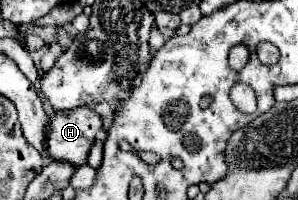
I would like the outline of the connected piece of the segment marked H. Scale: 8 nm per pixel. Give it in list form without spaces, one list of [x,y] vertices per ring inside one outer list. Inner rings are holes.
[[[86,106],[66,112],[56,110],[50,116],[50,136],[46,140],[50,146],[48,156],[58,162],[70,162],[76,168],[86,164],[98,130],[102,130],[102,118]]]

